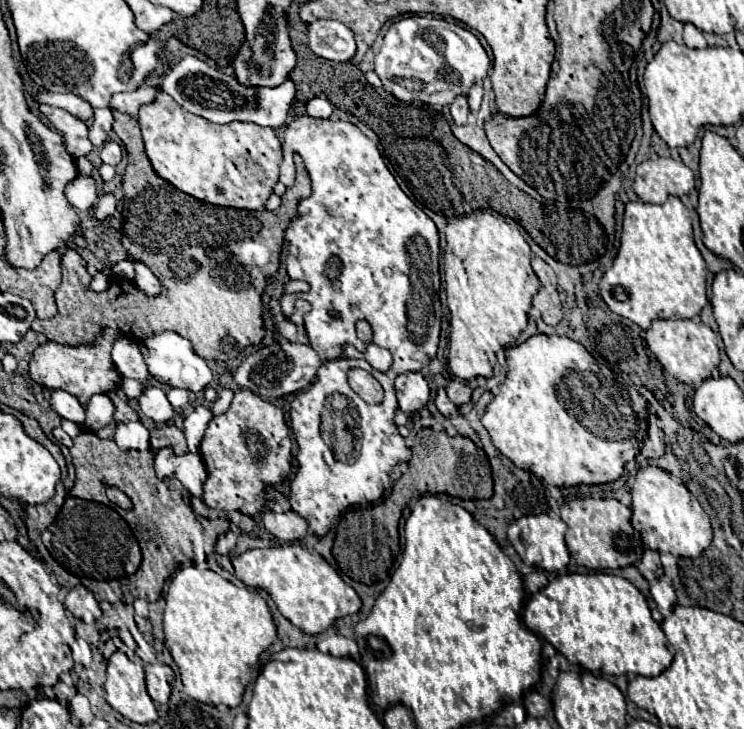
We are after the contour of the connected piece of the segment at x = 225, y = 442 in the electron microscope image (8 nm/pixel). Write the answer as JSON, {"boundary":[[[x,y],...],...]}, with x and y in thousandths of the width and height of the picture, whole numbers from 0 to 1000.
{"boundary":[[[320,535],[315,540],[315,549],[309,554],[309,560],[296,568],[288,571],[269,604],[269,628],[274,634],[277,642],[277,658],[274,658],[274,678],[272,678],[272,689],[282,697],[293,697],[293,700],[320,700],[331,708],[344,708],[349,705],[349,700],[358,694],[358,683],[355,675],[363,667],[376,667],[384,653],[390,650],[390,593],[382,576],[382,565],[368,557],[360,549],[352,549],[349,543],[344,543],[336,535]]]}

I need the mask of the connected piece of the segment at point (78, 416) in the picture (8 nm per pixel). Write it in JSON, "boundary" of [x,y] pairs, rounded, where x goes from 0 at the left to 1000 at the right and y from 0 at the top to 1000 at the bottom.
{"boundary":[[[73,535],[70,538],[70,546],[67,546],[67,554],[70,560],[89,576],[97,576],[102,582],[113,582],[113,573],[116,573],[116,562],[113,557],[91,538],[86,535]]]}

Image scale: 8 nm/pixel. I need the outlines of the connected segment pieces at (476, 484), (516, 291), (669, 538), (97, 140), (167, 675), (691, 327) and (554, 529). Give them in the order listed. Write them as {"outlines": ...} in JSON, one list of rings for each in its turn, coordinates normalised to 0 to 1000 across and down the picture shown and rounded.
{"outlines":[[[[569,587],[559,599],[554,612],[554,628],[548,634],[548,645],[530,663],[526,679],[519,684],[530,686],[532,694],[538,697],[538,712],[540,701],[547,694],[556,678],[605,678],[605,680],[618,680],[621,686],[634,686],[634,683],[659,683],[661,680],[661,653],[659,653],[659,636],[648,615],[642,615],[632,601],[624,598],[602,598],[599,593],[583,593],[578,587]]],[[[632,291],[626,296],[612,298],[599,310],[599,340],[597,340],[597,384],[605,425],[605,464],[602,502],[616,519],[637,521],[642,516],[659,519],[667,488],[664,483],[685,475],[707,450],[710,425],[715,420],[715,406],[726,398],[726,384],[712,365],[712,337],[707,335],[699,316],[677,296],[667,291]]],[[[884,639],[858,645],[849,667],[849,722],[860,730],[871,752],[882,757],[901,757],[906,763],[941,763],[957,743],[954,711],[938,683],[919,664],[906,661],[901,650]]],[[[134,148],[129,151],[129,162],[121,173],[121,192],[126,200],[137,200],[151,181],[151,151],[148,148]]],[[[196,911],[196,944],[207,963],[223,966],[231,947],[231,916],[223,911]]],[[[930,436],[927,439],[879,439],[874,453],[868,455],[868,472],[901,516],[911,519],[919,527],[930,527],[933,532],[938,532],[944,521],[954,519],[968,497],[962,458],[946,442],[938,442]]],[[[712,705],[692,713],[683,723],[683,741],[708,774],[734,785],[750,785],[761,779],[766,768],[763,752],[758,746],[758,730],[761,719],[753,711],[742,711],[737,705]]]]}

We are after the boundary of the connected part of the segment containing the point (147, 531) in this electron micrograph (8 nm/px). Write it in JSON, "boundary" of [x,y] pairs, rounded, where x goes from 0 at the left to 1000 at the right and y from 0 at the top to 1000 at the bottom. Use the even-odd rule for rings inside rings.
{"boundary":[[[218,582],[215,587],[207,587],[204,615],[196,619],[175,616],[169,620],[161,617],[153,604],[134,604],[126,593],[110,593],[108,598],[99,601],[99,612],[94,615],[97,636],[102,642],[102,661],[94,679],[113,683],[113,686],[126,686],[153,698],[176,724],[191,757],[187,783],[173,791],[179,823],[194,820],[200,826],[211,824],[218,818],[220,798],[241,779],[242,774],[257,774],[274,782],[277,763],[282,782],[304,793],[316,804],[328,805],[329,802],[316,789],[298,781],[289,765],[289,745],[296,734],[308,727],[309,716],[293,712],[288,719],[288,715],[280,712],[274,715],[267,709],[261,711],[261,702],[255,697],[255,675],[250,675],[250,669],[245,669],[245,664],[233,653],[218,658],[210,653],[207,617],[223,612],[231,612],[239,624],[253,620],[247,593],[239,590],[234,582]],[[142,664],[159,667],[164,675],[169,675],[172,683],[177,686],[179,697],[171,702],[151,690],[140,675]]]}

